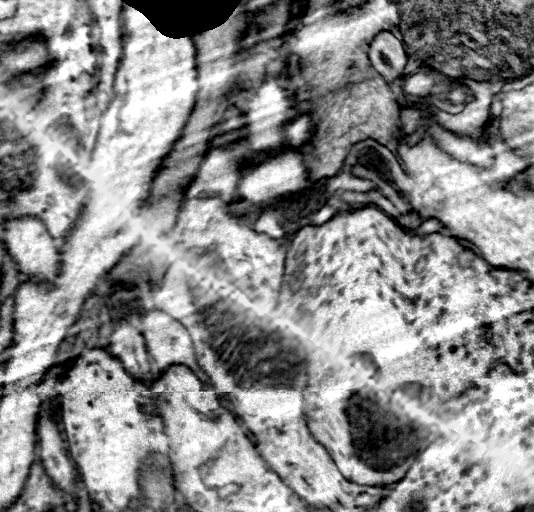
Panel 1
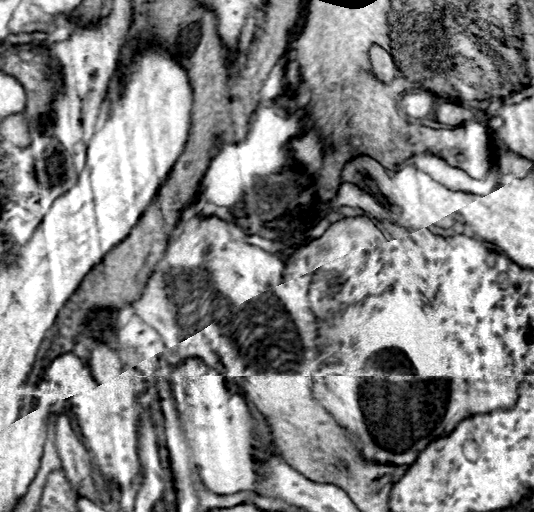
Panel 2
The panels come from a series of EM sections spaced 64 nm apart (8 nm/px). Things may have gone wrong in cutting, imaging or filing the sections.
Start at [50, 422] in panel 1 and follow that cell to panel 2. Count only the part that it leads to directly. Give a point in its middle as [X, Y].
[73, 455]

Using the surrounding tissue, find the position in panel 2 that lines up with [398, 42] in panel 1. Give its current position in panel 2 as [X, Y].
[389, 58]

